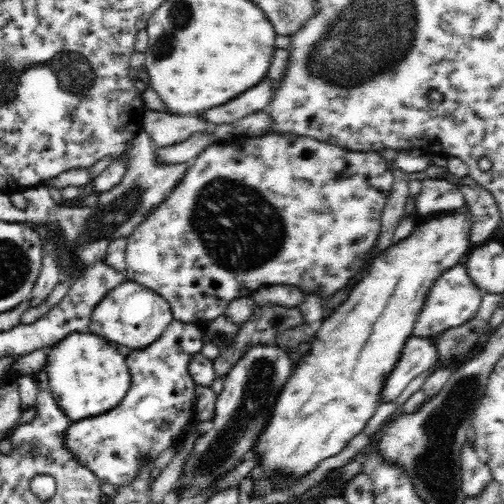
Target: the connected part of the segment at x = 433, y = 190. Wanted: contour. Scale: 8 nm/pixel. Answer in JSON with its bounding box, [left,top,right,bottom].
[414,179,463,219]

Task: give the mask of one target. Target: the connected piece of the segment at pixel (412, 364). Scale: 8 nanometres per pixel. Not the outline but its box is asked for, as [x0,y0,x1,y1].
[380,337,438,404]

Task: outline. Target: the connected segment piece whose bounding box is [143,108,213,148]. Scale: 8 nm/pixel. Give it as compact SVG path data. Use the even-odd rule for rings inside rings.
M148 108L143 118L143 130L147 132L157 148L184 142L194 133L212 126L197 115L169 115Z

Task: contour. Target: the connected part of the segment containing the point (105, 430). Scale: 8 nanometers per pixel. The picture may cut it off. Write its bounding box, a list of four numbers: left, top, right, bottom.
[63,319,203,486]

